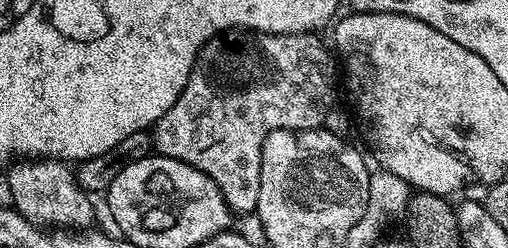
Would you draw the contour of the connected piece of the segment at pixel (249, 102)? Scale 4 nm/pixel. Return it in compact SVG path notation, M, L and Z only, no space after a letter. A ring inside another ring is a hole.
M256 33L249 41L233 45L204 46L190 79L178 95L174 107L166 111L151 130L155 152L161 157L173 157L202 171L222 191L224 202L233 214L255 214L260 186L260 164L264 141L279 129L343 130L344 113L336 94L338 65L333 54L310 33Z

